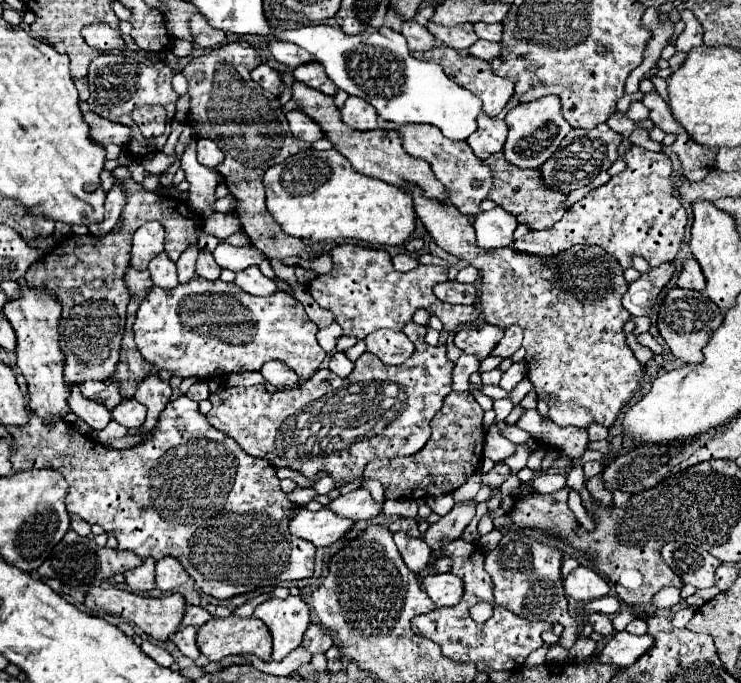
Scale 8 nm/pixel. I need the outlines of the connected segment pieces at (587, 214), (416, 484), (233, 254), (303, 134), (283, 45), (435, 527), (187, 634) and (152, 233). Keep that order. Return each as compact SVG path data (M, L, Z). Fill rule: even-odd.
M629 146L623 154L627 170L575 202L565 216L549 230L525 234L513 242L515 250L551 256L573 244L599 244L619 260L623 268L631 266L633 256L643 256L651 266L673 260L681 250L687 226L687 212L673 190L673 166L665 152L649 152L641 146Z
M451 392L443 400L443 408L431 420L429 442L413 456L373 460L365 466L363 478L379 480L387 500L427 500L457 490L477 468L483 458L483 414L485 410L469 392Z
M219 242L217 248L213 250L213 256L215 256L215 262L221 268L229 268L231 271L239 272L239 270L245 270L245 268L255 265L261 268L261 272L265 276L269 276L269 278L275 276L269 260L251 244L246 246L231 246L227 242Z
M299 110L287 112L287 122L289 122L289 126L291 126L291 134L293 134L295 138L299 138L299 140L305 140L305 142L313 144L315 140L323 138L321 128L319 128L309 116L305 116L305 114L299 112Z
M271 40L271 42L267 44L267 50L271 52L271 56L273 56L277 62L289 66L291 70L297 68L297 66L301 66L301 64L305 64L305 62L313 62L313 60L315 60L313 56L309 56L309 52L305 52L303 48L299 48L299 46L295 46L295 44L289 44L289 42Z
M463 500L457 502L449 514L445 514L439 522L431 524L427 534L425 534L425 542L435 550L435 558L441 556L439 554L439 544L441 540L451 540L463 534L465 526L471 522L471 518L475 516L475 500Z
M187 626L187 628L173 634L175 646L191 660L197 660L199 654L201 654L199 648L197 648L197 642L195 642L195 634L197 634L197 628L193 628L193 626Z
M145 222L133 234L133 250L131 250L131 266L137 270L145 270L149 260L163 250L163 228L157 222Z

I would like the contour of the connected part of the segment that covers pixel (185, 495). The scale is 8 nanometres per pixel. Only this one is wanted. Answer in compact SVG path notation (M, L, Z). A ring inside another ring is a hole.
M179 396L177 400L169 402L165 406L165 410L159 414L157 426L151 432L151 436L147 440L143 440L141 444L133 446L133 448L125 448L125 450L113 450L109 446L103 446L101 442L93 440L91 436L83 436L81 432L73 430L67 422L63 422L61 418L55 420L55 424L45 422L43 418L35 416L33 410L29 410L29 422L25 426L9 426L7 428L13 436L15 436L15 454L13 454L13 470L21 472L21 470L31 470L31 468L55 468L57 472L61 472L65 476L65 480L69 482L69 494L67 494L67 512L69 514L77 514L83 520L87 520L89 524L99 524L101 528L105 528L105 532L115 532L117 536L117 548L119 550L131 550L135 552L139 558L145 556L153 556L155 560L161 556L175 556L179 558L179 562L183 564L183 568L187 570L187 574L195 580L195 588L225 600L243 592L251 592L255 588L263 588L263 586L277 586L283 580L299 580L299 578L309 578L313 576L313 560L315 560L315 546L309 544L307 540L301 540L293 534L289 534L287 530L287 522L289 516L285 516L285 508L295 506L293 502L287 500L287 496L283 494L283 490L279 488L279 478L275 476L275 468L261 458L253 458L249 454L245 454L241 450L241 446L225 436L223 432L215 430L213 426L209 426L207 418L199 412L199 404L187 396Z

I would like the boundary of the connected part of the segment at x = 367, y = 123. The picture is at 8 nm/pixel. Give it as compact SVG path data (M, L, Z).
M349 96L345 106L341 108L341 120L355 130L375 130L377 118L377 110L371 104L367 104L367 100L357 96Z

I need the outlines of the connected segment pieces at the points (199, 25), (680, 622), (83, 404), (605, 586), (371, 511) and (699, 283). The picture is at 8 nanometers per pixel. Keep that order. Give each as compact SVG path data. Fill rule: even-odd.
M195 14L195 16L191 18L189 26L191 26L191 32L193 32L193 36L195 36L195 44L199 44L199 46L203 46L203 48L215 48L215 46L219 46L219 44L225 42L225 36L227 36L227 34L221 32L221 30L213 30L213 28L207 24L207 20L205 20L203 14Z
M690 607L678 611L672 619L673 625L678 628L686 627L687 622L691 620L691 618L694 616L694 613L695 611Z
M69 384L69 398L67 400L69 400L69 410L73 414L77 414L81 420L85 420L93 430L101 430L109 424L111 412L103 404L85 398L79 392L77 384Z
M577 566L565 580L563 580L565 592L579 600L579 602L587 602L587 600L595 600L601 596L609 594L609 582L599 576L593 568L589 566Z
M357 488L349 494L343 494L325 504L323 508L335 512L341 518L351 518L351 520L367 520L381 512L381 506L373 502L371 494L365 488Z
M689 258L685 264L683 264L683 270L677 278L677 286L681 288L689 288L689 290L705 290L705 276L703 276L703 270L699 268L699 262Z

